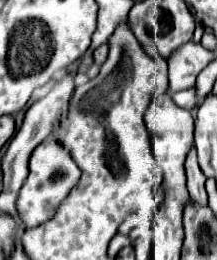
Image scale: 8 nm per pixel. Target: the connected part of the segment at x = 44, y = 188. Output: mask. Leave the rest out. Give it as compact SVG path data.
M47 139L41 145L37 145L29 159L29 177L23 183L23 189L19 191L19 201L17 201L19 219L23 221L23 227L33 229L35 225L49 221L55 215L59 201L67 197L67 193L75 187L79 177L81 177L79 167L59 143L55 143L53 139L51 141Z

